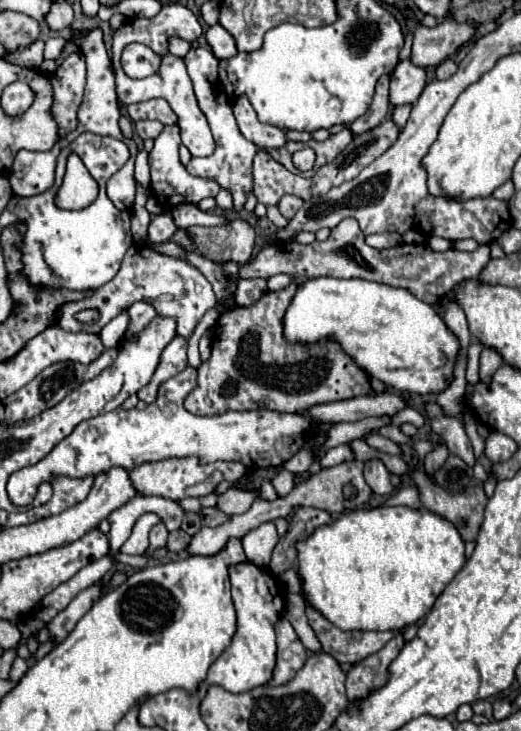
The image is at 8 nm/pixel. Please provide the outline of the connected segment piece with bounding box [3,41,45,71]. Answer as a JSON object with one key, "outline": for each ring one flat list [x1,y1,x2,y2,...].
{"outline":[[35,41,29,47,17,49,15,53,7,53,3,59,9,63,17,63,21,67,29,67,29,69,39,69,39,65,43,63,43,41]]}

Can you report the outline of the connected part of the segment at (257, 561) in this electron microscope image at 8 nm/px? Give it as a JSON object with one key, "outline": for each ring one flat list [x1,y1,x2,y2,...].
{"outline":[[271,521,249,531,243,537,243,549,245,549,247,559,257,567,263,567,263,569,269,567,271,551,277,545,277,541,279,541,279,535,277,535,275,525]]}

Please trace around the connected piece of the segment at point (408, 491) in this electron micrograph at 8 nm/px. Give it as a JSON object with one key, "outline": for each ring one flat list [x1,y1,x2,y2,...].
{"outline":[[403,487,399,493,391,495,385,505,405,505,405,507,413,507,413,509,421,509,421,499,419,499,419,491,417,487]]}

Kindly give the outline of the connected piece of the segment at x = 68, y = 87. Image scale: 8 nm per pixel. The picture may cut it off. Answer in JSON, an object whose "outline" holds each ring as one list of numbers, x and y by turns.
{"outline":[[81,52,68,56,51,78,53,107,51,115,57,119,59,137,69,135,77,127,77,109,81,105,86,84,86,63]]}

